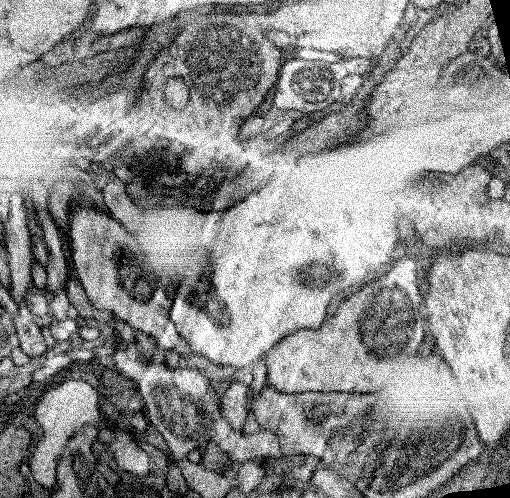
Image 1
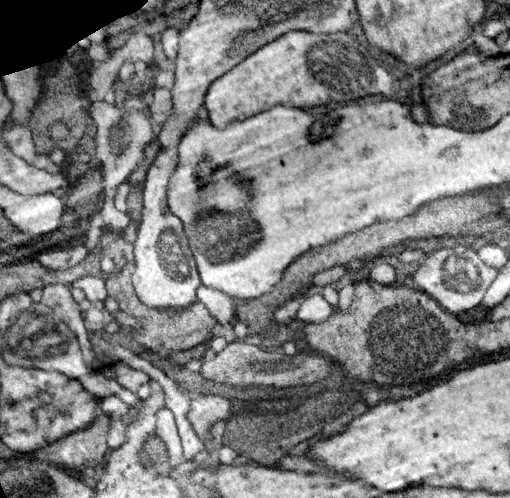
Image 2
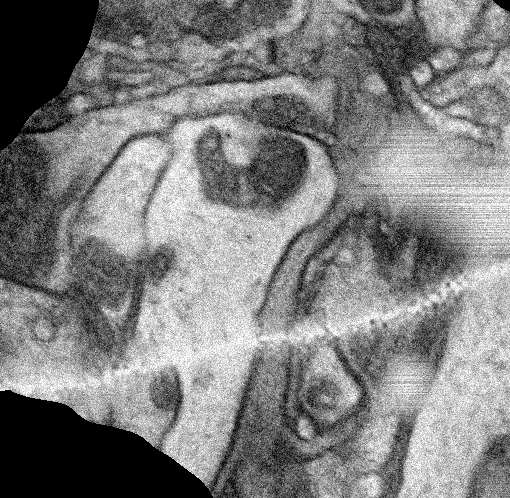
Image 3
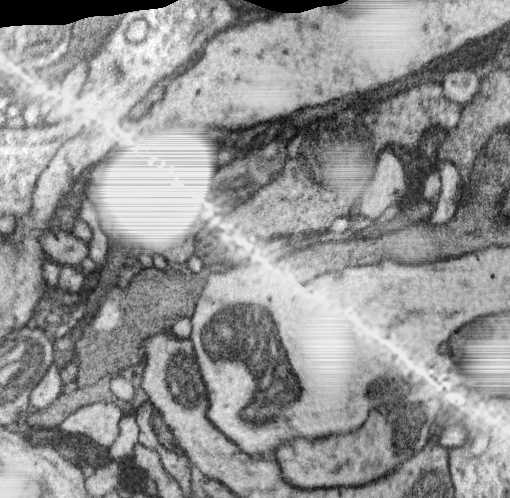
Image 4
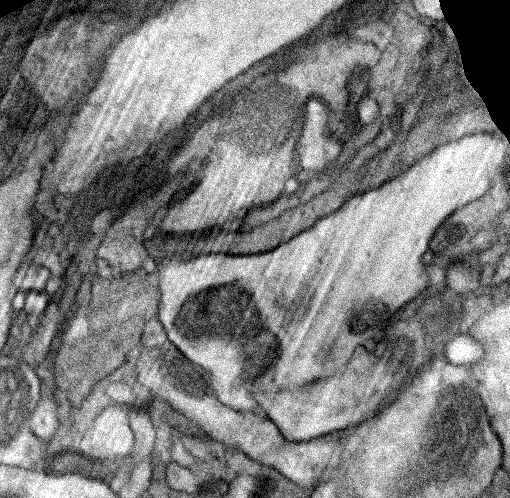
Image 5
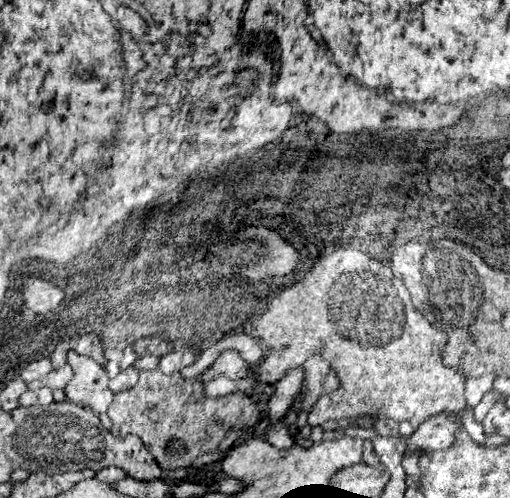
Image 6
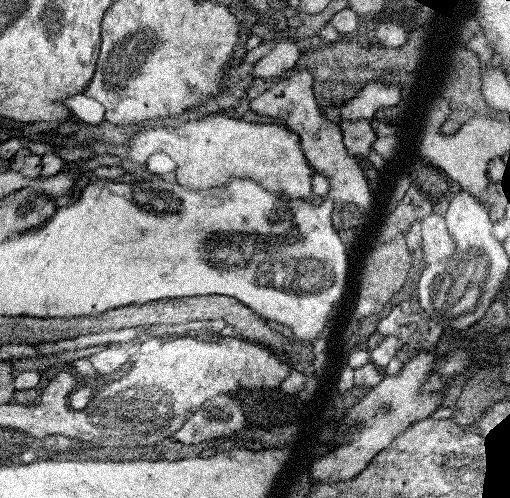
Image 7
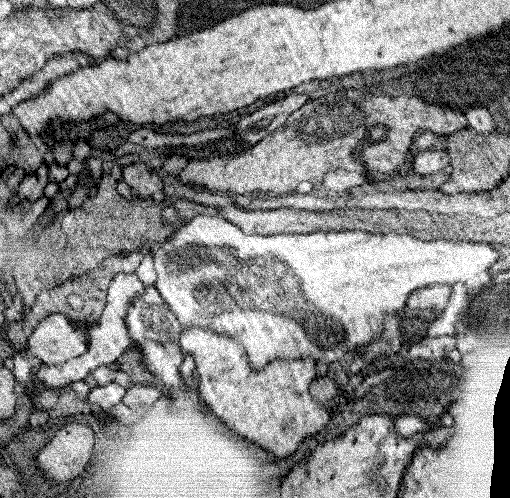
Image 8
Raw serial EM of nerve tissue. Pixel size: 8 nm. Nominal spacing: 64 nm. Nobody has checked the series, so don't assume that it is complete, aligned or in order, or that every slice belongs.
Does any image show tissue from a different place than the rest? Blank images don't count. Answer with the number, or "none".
6

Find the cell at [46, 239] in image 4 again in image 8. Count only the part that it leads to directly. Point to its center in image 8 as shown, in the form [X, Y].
[62, 152]

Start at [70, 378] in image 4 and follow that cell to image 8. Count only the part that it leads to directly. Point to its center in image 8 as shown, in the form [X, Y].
[13, 312]

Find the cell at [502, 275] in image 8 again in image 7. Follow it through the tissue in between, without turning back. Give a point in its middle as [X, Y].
[17, 210]

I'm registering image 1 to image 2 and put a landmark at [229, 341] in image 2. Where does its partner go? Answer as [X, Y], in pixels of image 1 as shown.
[101, 169]

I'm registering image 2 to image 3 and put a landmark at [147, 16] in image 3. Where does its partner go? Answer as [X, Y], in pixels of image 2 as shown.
[82, 104]

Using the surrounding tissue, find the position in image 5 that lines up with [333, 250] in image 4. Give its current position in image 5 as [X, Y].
[295, 210]

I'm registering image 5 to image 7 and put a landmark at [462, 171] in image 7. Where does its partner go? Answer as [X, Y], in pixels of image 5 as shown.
[48, 486]

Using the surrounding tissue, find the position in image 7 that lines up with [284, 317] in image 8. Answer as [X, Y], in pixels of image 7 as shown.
[216, 224]

